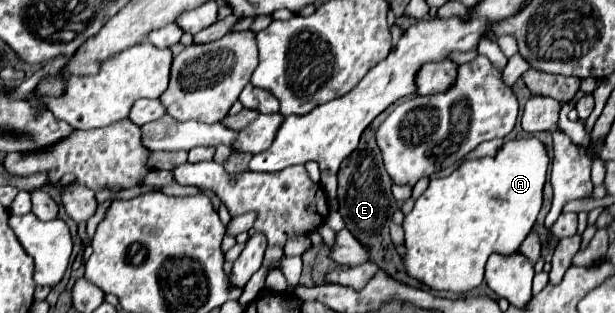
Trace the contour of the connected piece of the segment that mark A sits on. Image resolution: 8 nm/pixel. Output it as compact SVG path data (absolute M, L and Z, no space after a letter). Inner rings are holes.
M526 138L506 142L494 158L486 156L480 160L466 160L448 178L430 180L430 186L416 200L412 212L408 212L402 222L406 246L406 254L402 256L404 272L410 278L420 280L430 290L462 294L478 288L484 282L482 274L488 256L492 252L512 254L532 230L542 206L542 188L548 164L550 156L546 146L536 138Z

